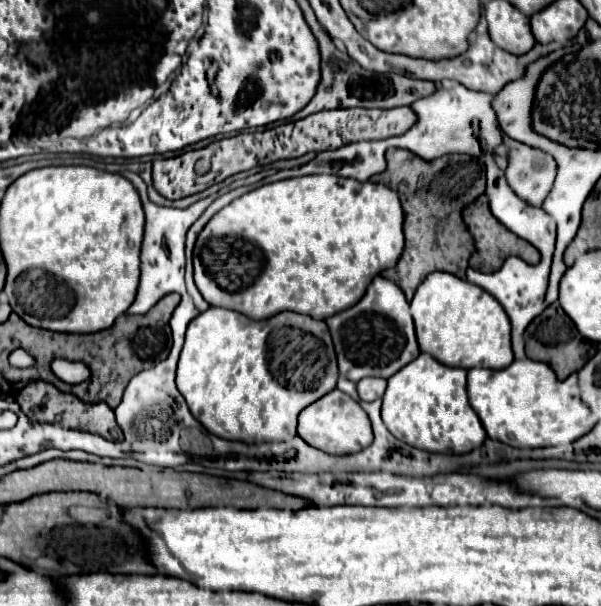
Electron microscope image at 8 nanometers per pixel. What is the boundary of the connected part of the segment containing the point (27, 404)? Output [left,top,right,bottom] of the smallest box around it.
[17,380,123,440]

